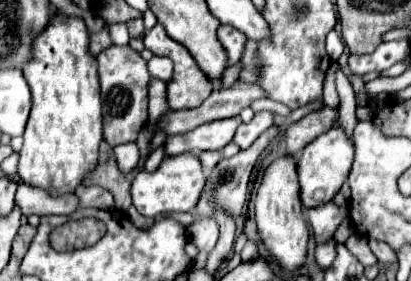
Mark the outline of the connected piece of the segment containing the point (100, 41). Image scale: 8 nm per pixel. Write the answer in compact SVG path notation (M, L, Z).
M105 23L99 33L91 33L91 39L89 39L91 55L99 55L103 49L107 49L111 45L113 45L113 41L111 41L111 35L109 35L109 23Z

